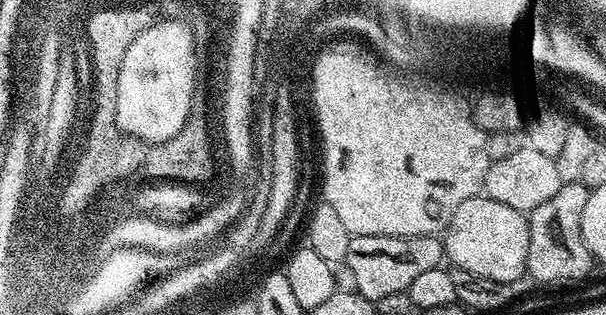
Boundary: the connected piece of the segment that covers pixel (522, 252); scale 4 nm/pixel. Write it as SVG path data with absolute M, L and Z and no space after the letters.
M478 194L470 201L462 201L462 205L458 205L458 209L454 209L454 217L447 225L443 232L442 238L444 240L444 253L447 262L452 267L461 267L470 273L478 273L478 277L490 277L490 281L502 281L503 283L516 283L519 280L519 275L522 276L528 269L528 250L530 249L530 229L528 228L528 216L525 212L518 209L510 209L510 205L502 205L502 201L496 201L485 197L483 194Z

